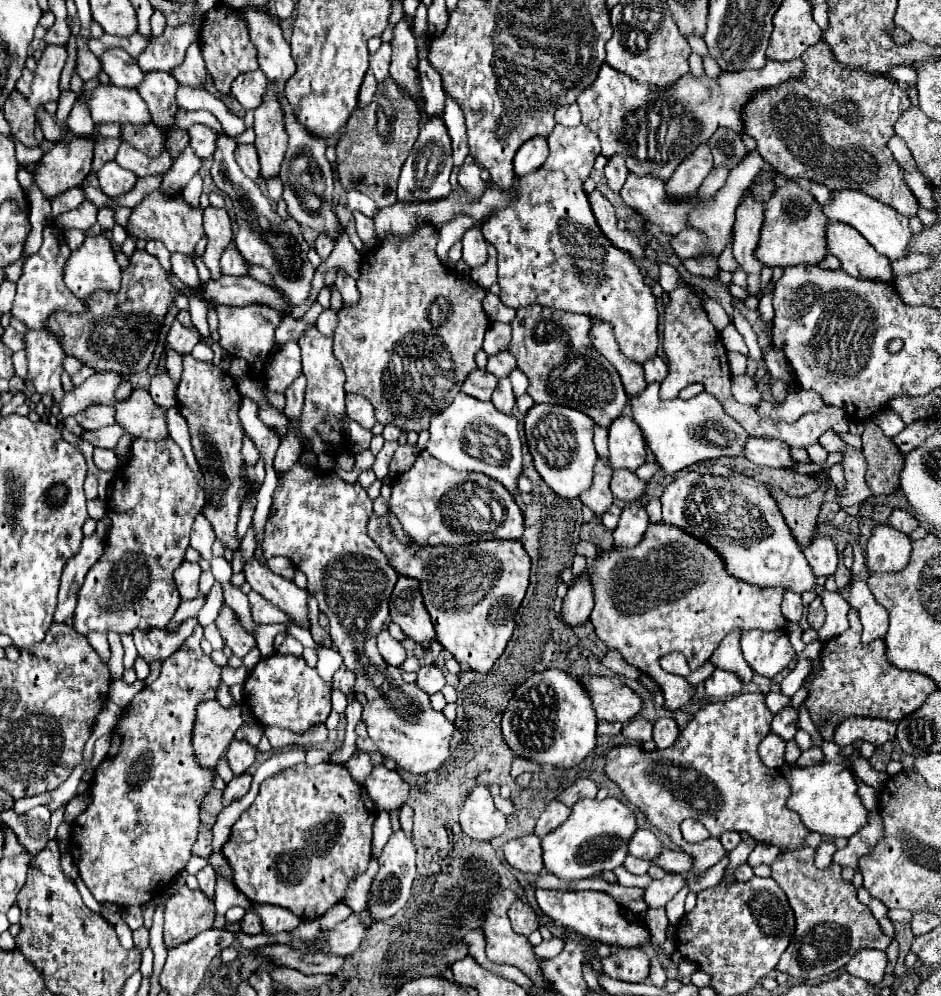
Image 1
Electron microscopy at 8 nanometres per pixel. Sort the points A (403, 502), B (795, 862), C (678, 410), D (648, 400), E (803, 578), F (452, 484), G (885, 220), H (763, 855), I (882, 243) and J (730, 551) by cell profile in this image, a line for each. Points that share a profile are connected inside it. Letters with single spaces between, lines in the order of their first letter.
A F
B
C D
E J
G I
H

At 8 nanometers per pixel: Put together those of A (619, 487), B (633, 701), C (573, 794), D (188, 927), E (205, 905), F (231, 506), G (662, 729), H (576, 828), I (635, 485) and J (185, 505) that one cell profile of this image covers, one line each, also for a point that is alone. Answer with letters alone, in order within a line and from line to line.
A I
B
C
D E
F
G
H
J

